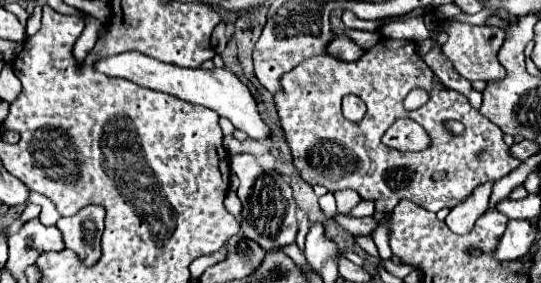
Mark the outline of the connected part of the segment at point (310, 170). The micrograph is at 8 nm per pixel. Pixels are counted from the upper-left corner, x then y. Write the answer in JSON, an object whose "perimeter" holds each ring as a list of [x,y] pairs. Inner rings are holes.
{"perimeter":[[[384,37],[380,39],[372,49],[366,49],[360,59],[356,61],[338,61],[326,55],[320,57],[310,57],[308,61],[302,61],[296,65],[292,71],[284,73],[280,79],[282,89],[274,93],[274,103],[276,103],[276,113],[286,137],[286,143],[292,151],[294,157],[294,167],[298,175],[308,183],[308,185],[322,185],[328,191],[342,191],[342,189],[352,189],[360,193],[364,201],[374,201],[378,213],[388,213],[394,209],[396,203],[402,199],[414,201],[416,205],[428,209],[428,211],[440,211],[444,207],[452,209],[460,201],[468,199],[472,195],[472,189],[476,189],[482,183],[502,179],[510,171],[514,171],[522,161],[512,157],[510,147],[504,143],[504,133],[500,127],[490,123],[486,117],[478,113],[478,109],[470,107],[468,99],[460,95],[454,89],[444,87],[440,81],[434,83],[434,73],[432,69],[418,57],[416,53],[416,43],[412,39],[390,39]],[[412,89],[424,89],[428,91],[430,99],[426,105],[414,111],[406,111],[402,101]],[[346,93],[354,93],[366,101],[366,115],[362,121],[348,121],[342,117],[340,111],[340,101]],[[400,117],[408,117],[422,125],[428,131],[428,137],[432,145],[422,151],[412,151],[412,153],[400,153],[388,145],[382,143],[382,135],[386,129],[398,121]],[[456,119],[460,121],[466,131],[464,135],[450,135],[444,131],[444,121]]]}

